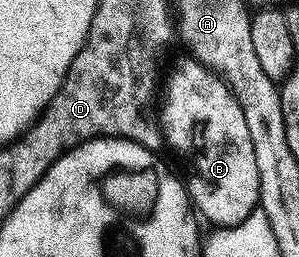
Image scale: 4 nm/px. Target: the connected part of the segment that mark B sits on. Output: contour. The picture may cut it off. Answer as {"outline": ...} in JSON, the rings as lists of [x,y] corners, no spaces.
{"outline":[[[197,61],[179,69],[172,79],[166,104],[160,111],[160,126],[167,144],[171,143],[190,166],[188,194],[191,204],[218,227],[234,227],[260,203],[256,153],[249,137],[244,113],[221,74]]]}

